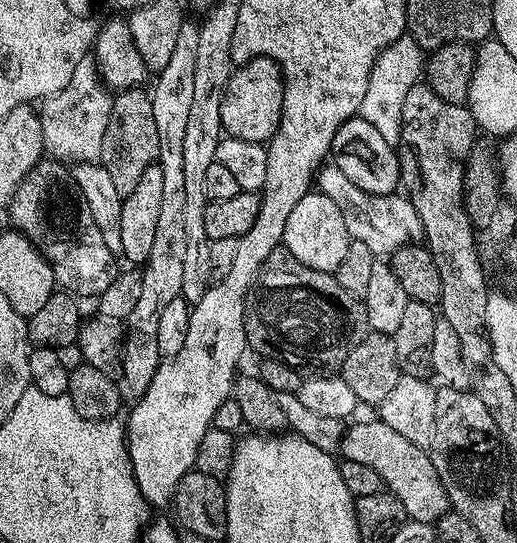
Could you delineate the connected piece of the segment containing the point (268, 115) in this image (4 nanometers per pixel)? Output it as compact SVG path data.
M252 57L238 64L227 83L221 108L221 127L228 136L268 142L281 122L285 82L281 69L269 57Z

